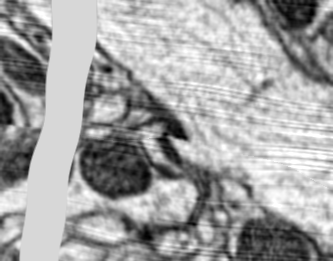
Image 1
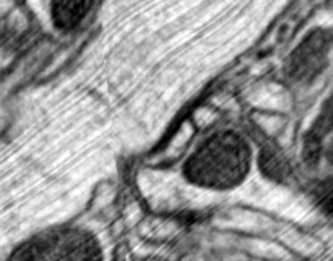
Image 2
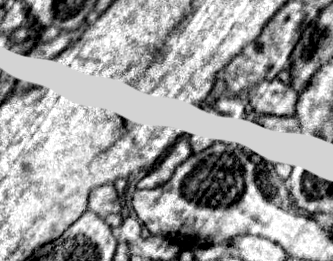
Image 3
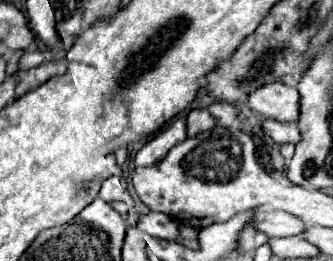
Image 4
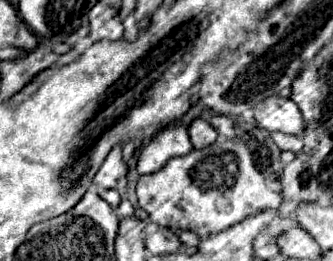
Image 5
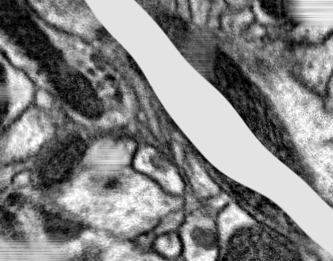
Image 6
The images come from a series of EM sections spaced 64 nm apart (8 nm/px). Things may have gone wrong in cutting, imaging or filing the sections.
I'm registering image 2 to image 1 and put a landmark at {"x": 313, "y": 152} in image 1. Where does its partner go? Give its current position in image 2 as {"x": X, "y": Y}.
{"x": 64, "y": 160}

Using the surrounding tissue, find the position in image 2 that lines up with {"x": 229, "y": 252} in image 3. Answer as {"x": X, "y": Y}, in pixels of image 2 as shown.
{"x": 226, "y": 224}

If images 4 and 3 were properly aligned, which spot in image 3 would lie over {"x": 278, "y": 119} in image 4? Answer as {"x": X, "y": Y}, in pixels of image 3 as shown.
{"x": 280, "y": 117}

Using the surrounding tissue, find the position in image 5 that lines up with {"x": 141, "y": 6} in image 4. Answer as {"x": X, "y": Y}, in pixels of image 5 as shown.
{"x": 148, "y": 19}

